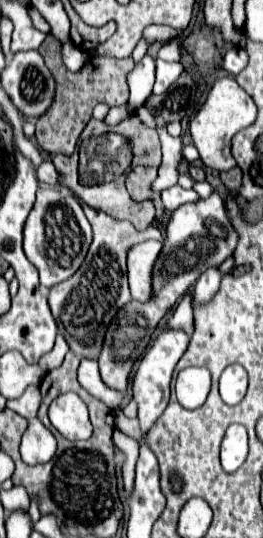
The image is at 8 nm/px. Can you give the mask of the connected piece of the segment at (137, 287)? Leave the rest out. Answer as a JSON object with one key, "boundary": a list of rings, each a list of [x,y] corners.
{"boundary":[[[144,241],[128,251],[128,281],[132,299],[144,303],[152,299],[152,263],[160,255],[160,241]]]}

